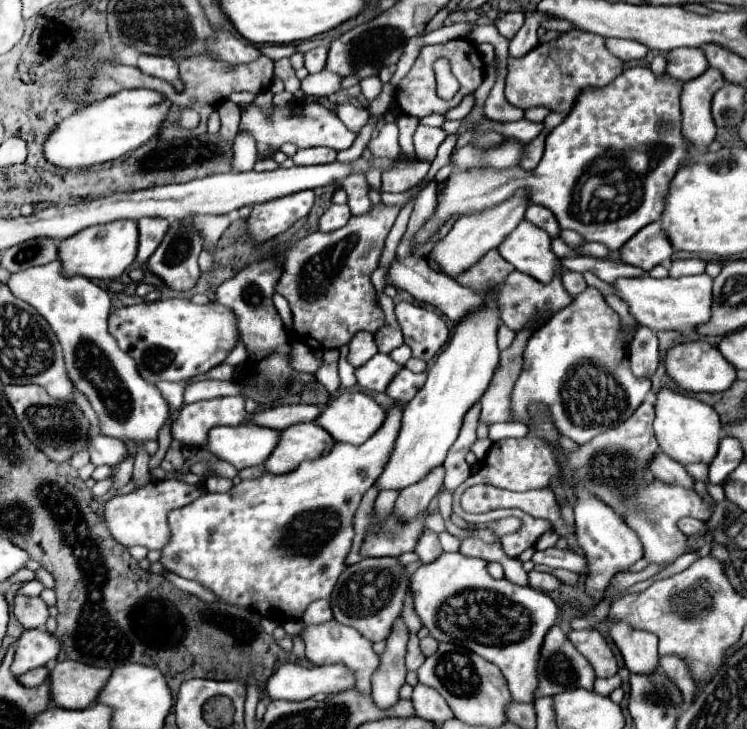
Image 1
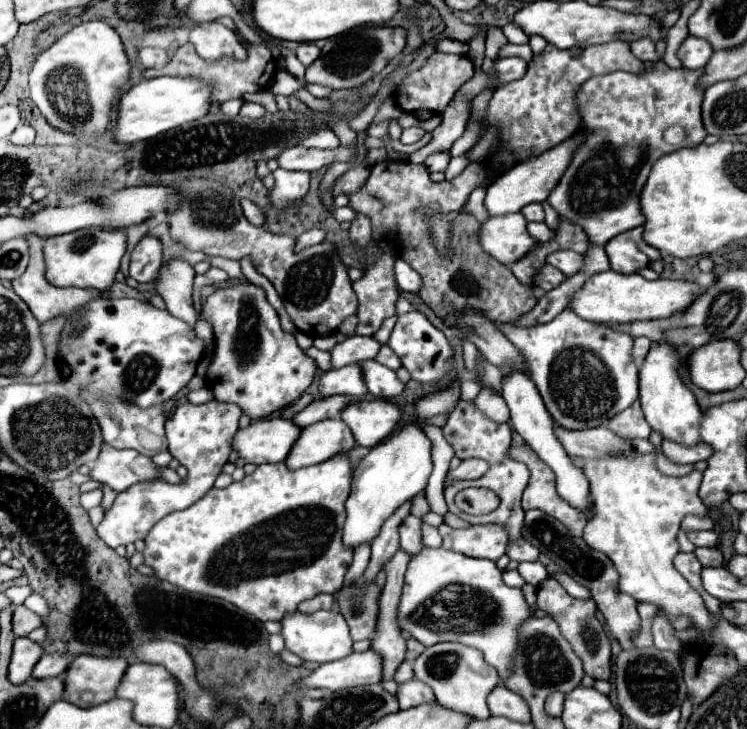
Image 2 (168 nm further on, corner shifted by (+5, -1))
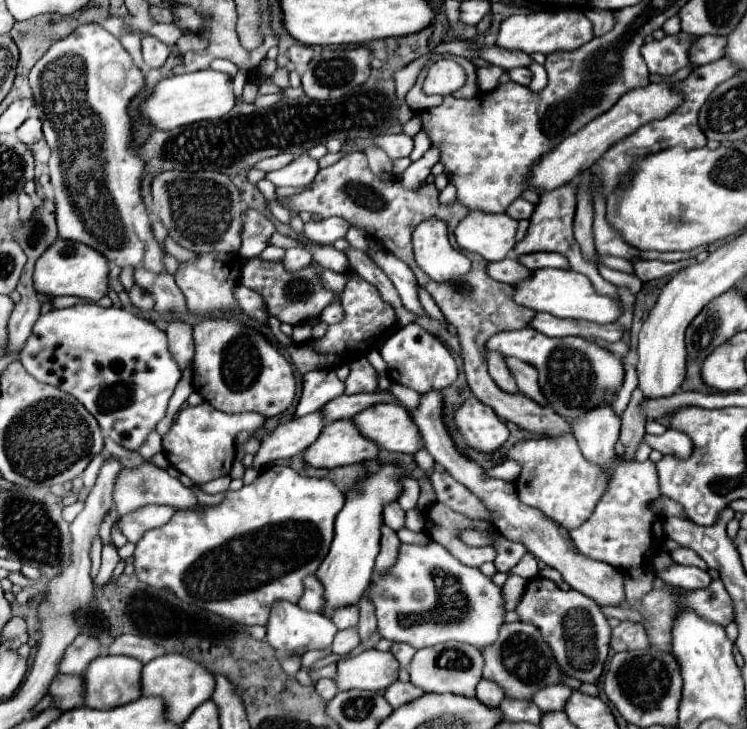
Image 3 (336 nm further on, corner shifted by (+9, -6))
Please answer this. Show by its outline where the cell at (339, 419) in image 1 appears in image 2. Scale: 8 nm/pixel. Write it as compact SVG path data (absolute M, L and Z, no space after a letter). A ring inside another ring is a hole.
M382 399L356 401L342 409L340 419L350 427L358 445L374 447L396 429L400 409L392 401Z

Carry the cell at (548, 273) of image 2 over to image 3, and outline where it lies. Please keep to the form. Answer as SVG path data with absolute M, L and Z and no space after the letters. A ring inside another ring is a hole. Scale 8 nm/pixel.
M504 258L498 262L488 262L488 276L498 280L498 282L506 282L506 284L514 284L518 280L528 278L532 272L526 270L524 266L520 266L514 258Z

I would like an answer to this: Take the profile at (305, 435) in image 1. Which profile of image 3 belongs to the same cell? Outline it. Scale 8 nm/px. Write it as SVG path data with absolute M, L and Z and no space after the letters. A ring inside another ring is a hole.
M336 420L324 426L320 442L304 452L304 460L316 468L338 468L376 460L380 446L362 436L352 420Z

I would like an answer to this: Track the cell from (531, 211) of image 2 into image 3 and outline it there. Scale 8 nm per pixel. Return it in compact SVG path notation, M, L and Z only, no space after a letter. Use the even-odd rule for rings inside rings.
M516 198L516 202L512 202L506 210L508 216L512 216L514 220L522 220L522 218L530 218L532 216L532 210L534 210L534 204L530 204L528 200L524 198Z

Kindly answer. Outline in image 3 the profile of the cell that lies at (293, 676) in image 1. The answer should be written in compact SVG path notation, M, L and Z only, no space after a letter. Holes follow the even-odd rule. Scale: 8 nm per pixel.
M366 650L354 658L338 662L338 682L340 690L384 690L398 680L400 664L392 652Z

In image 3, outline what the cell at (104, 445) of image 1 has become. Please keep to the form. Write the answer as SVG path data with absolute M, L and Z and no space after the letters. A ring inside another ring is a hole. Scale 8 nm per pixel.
M142 464L136 470L124 468L124 474L120 474L120 478L116 480L116 498L114 498L114 502L116 502L118 516L130 514L130 512L134 512L142 506L148 506L148 504L164 504L164 506L172 506L176 510L190 510L190 508L198 506L196 494L190 488L182 486L182 482L178 478L172 478L166 470L156 468L152 464Z

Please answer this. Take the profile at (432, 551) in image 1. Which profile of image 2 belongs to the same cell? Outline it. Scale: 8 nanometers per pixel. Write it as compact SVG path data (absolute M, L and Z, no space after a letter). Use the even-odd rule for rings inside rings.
M408 515L400 525L400 545L408 555L418 555L422 551L422 521L418 517Z

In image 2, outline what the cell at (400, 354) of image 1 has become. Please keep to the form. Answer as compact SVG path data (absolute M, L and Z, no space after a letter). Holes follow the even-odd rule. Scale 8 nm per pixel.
M384 345L384 347L380 349L380 353L376 355L376 361L382 363L382 365L386 365L386 367L390 367L390 369L394 369L394 371L402 367L400 359L396 357L396 353L394 353L392 349L388 349L388 345Z

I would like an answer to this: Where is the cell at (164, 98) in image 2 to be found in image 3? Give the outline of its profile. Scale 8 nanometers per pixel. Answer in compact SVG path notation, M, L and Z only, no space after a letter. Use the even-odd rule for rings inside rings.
M200 70L192 74L180 74L180 76L170 76L154 88L152 96L142 104L142 116L150 120L156 128L160 130L172 130L178 126L186 126L192 122L200 120L214 120L222 118L228 114L234 104L236 96L232 90L232 76L224 72L214 72L214 70Z

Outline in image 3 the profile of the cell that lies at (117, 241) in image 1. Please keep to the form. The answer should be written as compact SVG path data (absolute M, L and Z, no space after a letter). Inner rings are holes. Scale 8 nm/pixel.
M58 240L54 242L42 258L36 262L34 268L34 288L46 296L78 296L84 300L100 300L108 294L108 260L102 254L96 254L90 246L82 246L78 242Z

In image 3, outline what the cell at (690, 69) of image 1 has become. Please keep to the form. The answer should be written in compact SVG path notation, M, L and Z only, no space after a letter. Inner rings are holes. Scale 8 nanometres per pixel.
M702 36L690 50L690 62L696 66L716 62L724 56L726 36Z

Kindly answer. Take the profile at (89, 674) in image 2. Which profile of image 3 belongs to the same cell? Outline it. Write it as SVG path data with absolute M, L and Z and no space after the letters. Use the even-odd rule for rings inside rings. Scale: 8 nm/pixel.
M98 656L96 660L90 662L90 668L84 672L86 706L108 710L108 708L116 708L132 700L138 700L142 694L140 672L142 672L142 662L132 656Z

